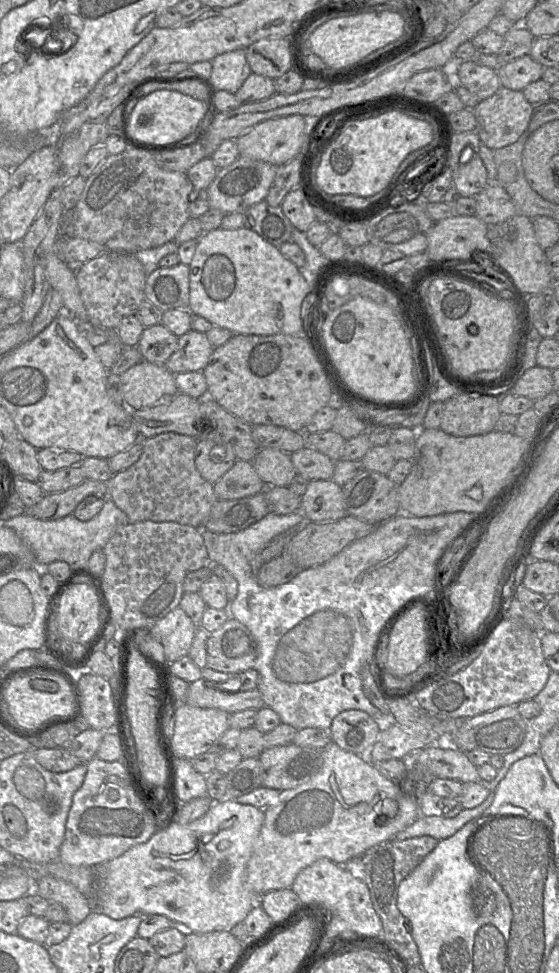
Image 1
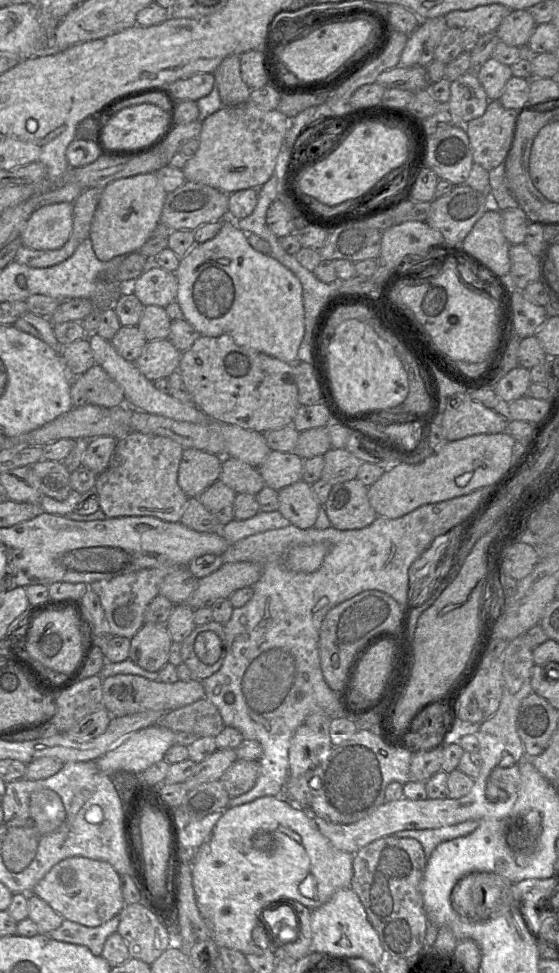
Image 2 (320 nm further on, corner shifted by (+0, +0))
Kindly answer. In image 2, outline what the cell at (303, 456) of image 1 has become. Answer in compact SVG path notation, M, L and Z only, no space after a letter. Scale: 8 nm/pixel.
M270 451L259 466L266 486L277 491L302 480L304 459L294 452Z

